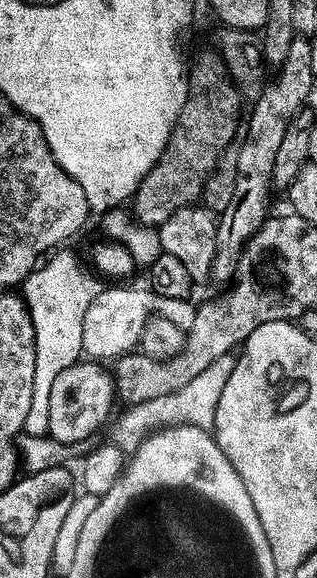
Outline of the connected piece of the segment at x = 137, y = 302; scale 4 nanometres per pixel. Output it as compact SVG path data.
M104 287L100 290L89 310L85 310L85 322L81 326L82 355L99 362L108 362L134 353L140 347L143 328L149 319L147 298L146 291L138 292L135 288Z

